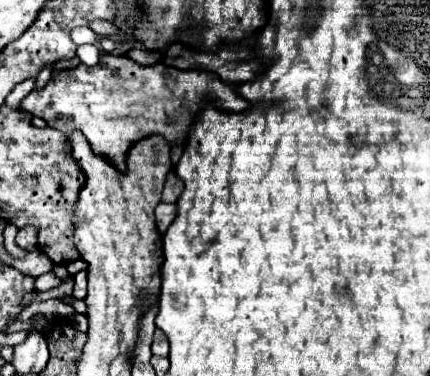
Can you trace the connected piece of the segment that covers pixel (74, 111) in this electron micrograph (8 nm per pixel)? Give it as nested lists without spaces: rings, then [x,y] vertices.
[[[101,53],[99,63],[93,67],[81,63],[75,69],[53,73],[43,89],[33,89],[23,99],[21,109],[41,117],[49,127],[67,137],[73,129],[81,131],[95,155],[101,155],[113,167],[117,163],[119,171],[127,171],[125,161],[133,143],[161,135],[171,147],[185,147],[193,117],[211,103],[227,113],[243,113],[251,107],[251,103],[237,93],[235,85],[221,81],[213,73],[181,71],[161,61],[139,65],[125,55]]]

